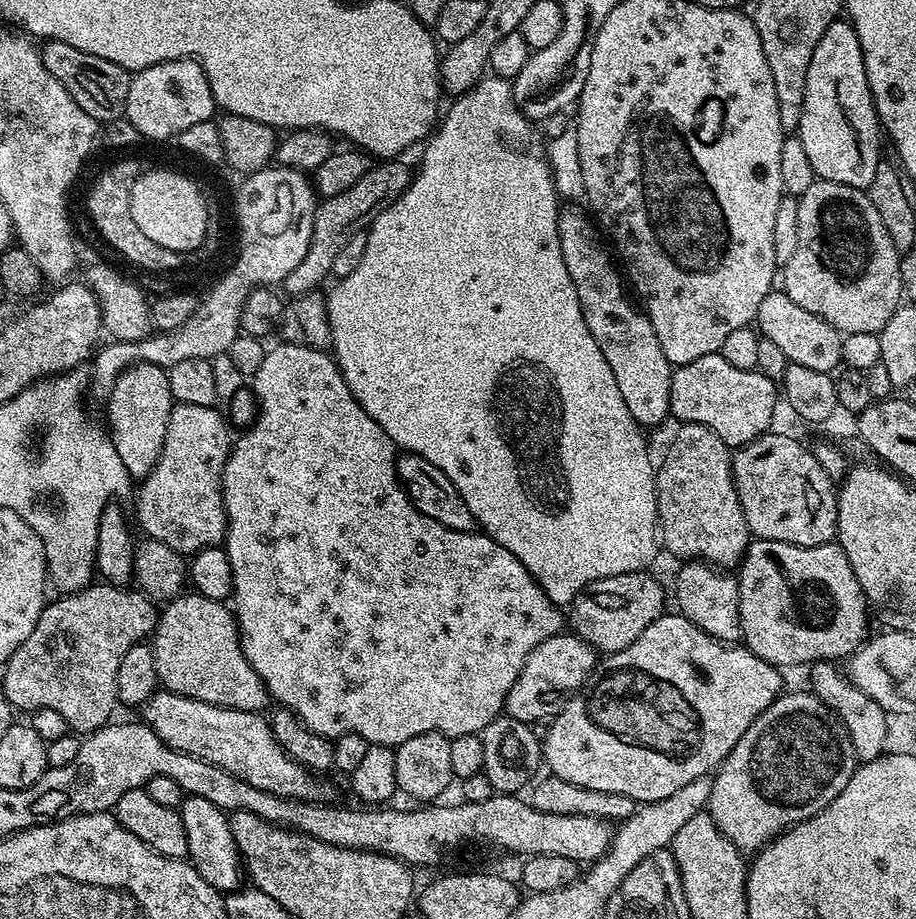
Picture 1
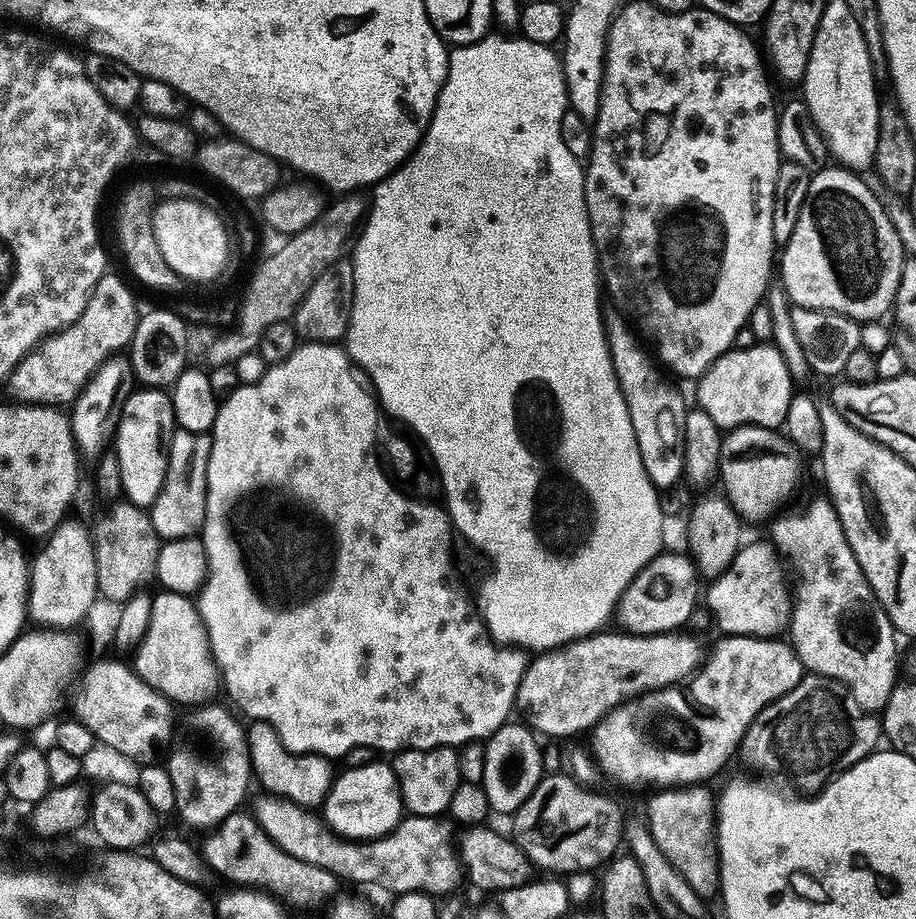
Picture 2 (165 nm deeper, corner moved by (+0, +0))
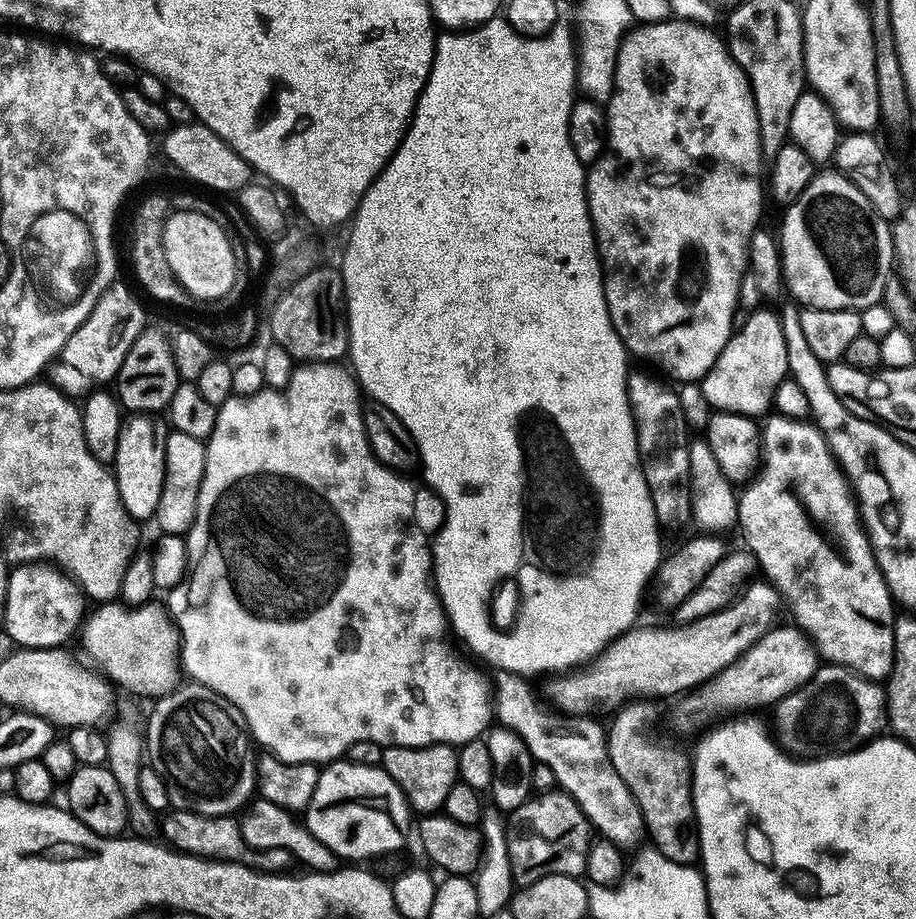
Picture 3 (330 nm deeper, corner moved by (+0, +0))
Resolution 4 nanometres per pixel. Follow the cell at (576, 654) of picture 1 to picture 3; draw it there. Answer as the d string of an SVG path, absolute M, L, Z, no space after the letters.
M749 583L748 590L745 593L743 591L732 604L706 618L698 618L688 624L677 623L676 628L633 627L631 630L619 633L599 656L575 670L565 671L552 678L557 678L557 680L552 680L548 684L549 698L557 704L555 707L561 713L569 716L591 717L596 714L592 712L615 713L629 702L640 702L645 698L652 698L648 696L672 696L675 692L684 694L695 689L717 676L726 666L733 664L749 646L759 642L768 633L769 628L777 623L776 611L782 608L782 597L771 584L759 583Z

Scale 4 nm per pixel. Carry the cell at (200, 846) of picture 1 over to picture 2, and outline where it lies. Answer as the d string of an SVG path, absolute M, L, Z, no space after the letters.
M200 706L195 709L192 724L208 736L208 753L184 748L166 760L170 782L174 782L176 812L192 828L215 829L232 812L241 807L240 802L253 779L252 759L248 756L248 738L245 725L239 724L224 708Z

